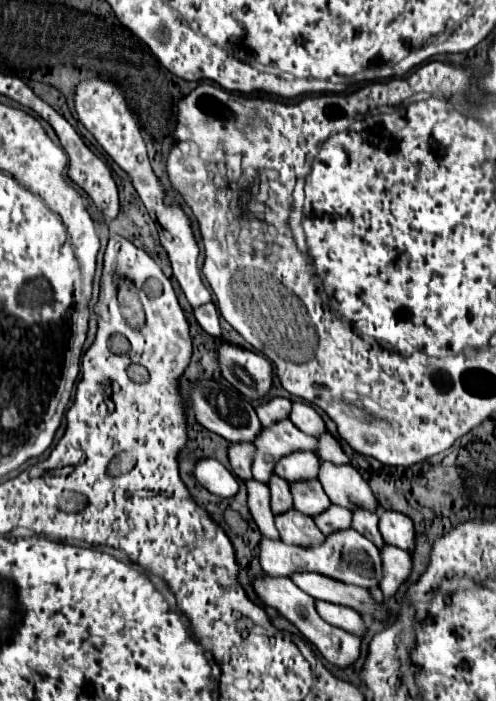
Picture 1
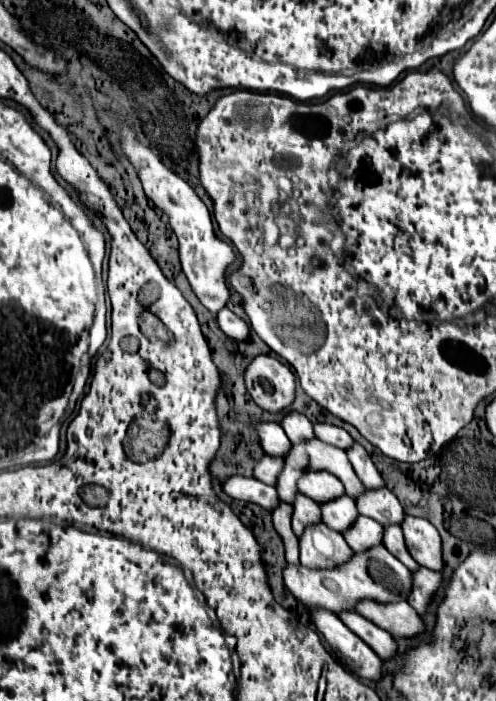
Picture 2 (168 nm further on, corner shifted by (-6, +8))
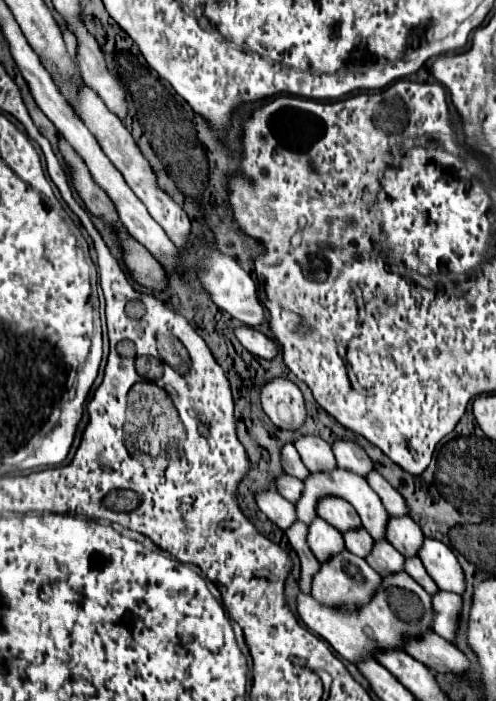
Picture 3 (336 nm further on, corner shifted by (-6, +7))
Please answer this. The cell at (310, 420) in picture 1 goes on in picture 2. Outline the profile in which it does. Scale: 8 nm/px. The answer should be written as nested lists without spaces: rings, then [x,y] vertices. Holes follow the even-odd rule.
[[[315,422],[313,430],[315,430],[315,436],[319,440],[329,442],[333,446],[339,446],[343,450],[347,450],[353,444],[353,438],[339,426],[333,426],[333,424],[327,424],[327,422]]]

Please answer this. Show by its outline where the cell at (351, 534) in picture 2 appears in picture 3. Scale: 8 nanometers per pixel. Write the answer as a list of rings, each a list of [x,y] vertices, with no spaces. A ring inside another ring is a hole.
[[[377,541],[371,555],[367,557],[367,563],[381,577],[385,577],[385,573],[401,573],[405,557],[397,549],[393,549],[393,545],[389,545],[389,541]]]

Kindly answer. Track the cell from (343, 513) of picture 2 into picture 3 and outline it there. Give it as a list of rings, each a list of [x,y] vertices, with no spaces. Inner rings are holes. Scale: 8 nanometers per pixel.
[[[363,527],[343,533],[343,539],[345,539],[345,547],[357,557],[365,559],[369,555],[369,549],[373,549],[373,539],[369,533],[365,533]]]

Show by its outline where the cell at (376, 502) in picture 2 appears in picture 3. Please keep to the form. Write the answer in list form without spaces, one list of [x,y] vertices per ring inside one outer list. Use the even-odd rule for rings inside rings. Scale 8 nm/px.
[[[391,517],[387,525],[387,539],[403,557],[415,557],[425,537],[411,517]]]

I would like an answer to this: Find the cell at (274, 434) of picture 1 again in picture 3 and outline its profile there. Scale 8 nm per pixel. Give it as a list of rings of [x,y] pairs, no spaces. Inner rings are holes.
[[[335,469],[335,471],[329,471],[329,473],[311,473],[305,479],[305,493],[299,499],[299,503],[295,505],[299,521],[303,521],[305,525],[309,525],[309,521],[313,521],[313,517],[317,517],[317,497],[321,497],[325,493],[333,493],[335,497],[341,497],[341,499],[349,501],[355,507],[355,511],[359,513],[361,523],[365,525],[367,533],[375,541],[377,541],[377,537],[385,537],[385,521],[389,521],[389,513],[383,507],[379,495],[369,487],[369,483],[363,477],[357,477],[355,473],[345,471],[345,469]]]

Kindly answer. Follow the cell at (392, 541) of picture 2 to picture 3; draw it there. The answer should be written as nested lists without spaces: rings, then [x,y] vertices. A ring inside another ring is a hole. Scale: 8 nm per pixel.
[[[411,557],[411,559],[405,559],[405,571],[429,593],[429,595],[433,595],[433,593],[437,593],[437,585],[433,585],[433,579],[425,573],[425,567],[421,565],[421,559],[419,557]]]

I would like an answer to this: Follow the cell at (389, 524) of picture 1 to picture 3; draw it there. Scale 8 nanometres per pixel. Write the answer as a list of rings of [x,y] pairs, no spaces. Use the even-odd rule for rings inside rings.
[[[425,539],[419,559],[423,561],[431,579],[439,585],[439,589],[463,595],[465,591],[465,575],[455,557],[455,553],[435,539]]]

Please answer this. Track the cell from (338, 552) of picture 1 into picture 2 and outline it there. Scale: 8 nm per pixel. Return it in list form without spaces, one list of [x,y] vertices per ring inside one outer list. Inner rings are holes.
[[[383,544],[371,546],[363,552],[355,552],[347,562],[331,568],[305,568],[303,564],[287,564],[283,570],[285,586],[303,606],[327,608],[333,614],[341,610],[351,610],[353,600],[373,598],[373,600],[405,600],[411,588],[409,570],[391,554]]]

